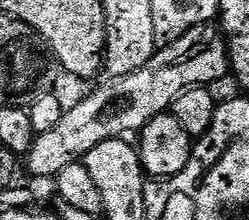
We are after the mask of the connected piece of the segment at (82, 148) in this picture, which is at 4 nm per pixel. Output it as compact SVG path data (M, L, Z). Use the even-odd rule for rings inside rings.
M214 23L202 24L193 30L189 30L181 38L177 38L172 44L162 45L156 51L155 56L141 70L130 72L124 76L112 76L104 79L104 84L100 88L95 88L84 100L79 100L75 105L68 107L63 113L61 122L53 126L53 130L45 130L36 135L33 146L25 154L25 168L35 176L47 176L54 178L65 166L77 164L83 157L106 140L118 140L130 137L143 131L145 125L153 118L157 118L161 113L168 111L171 104L181 93L190 88L201 88L211 84L217 78L228 75L229 57L227 55L227 41L220 29Z

